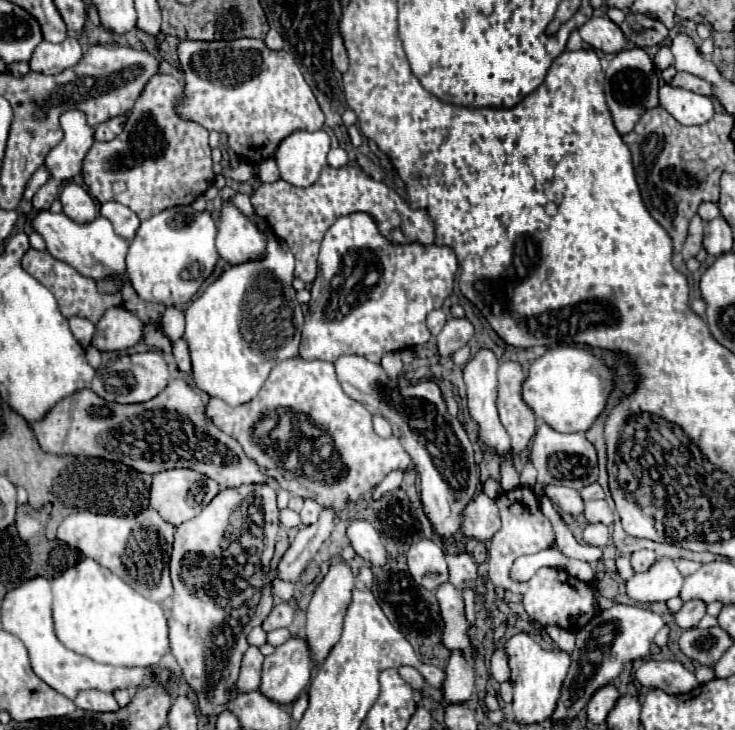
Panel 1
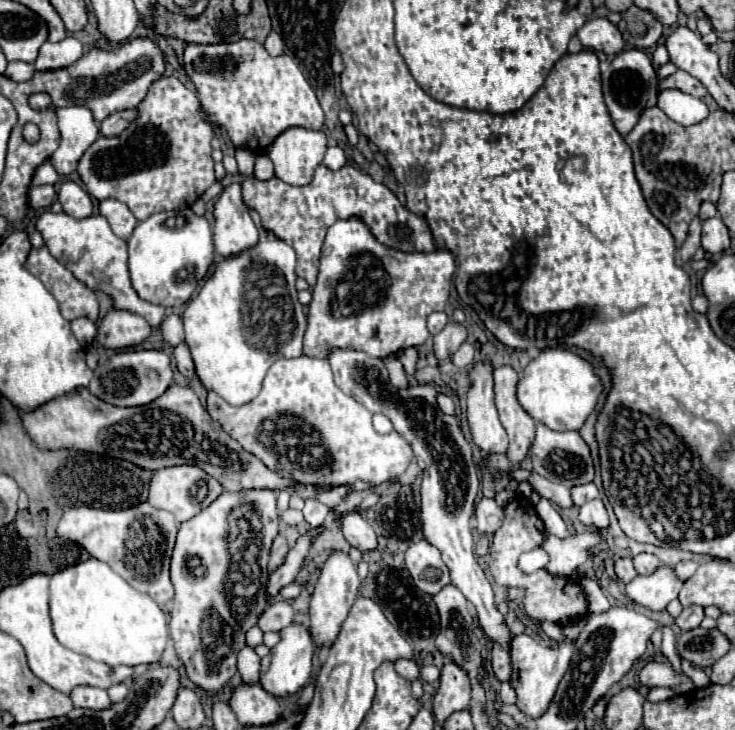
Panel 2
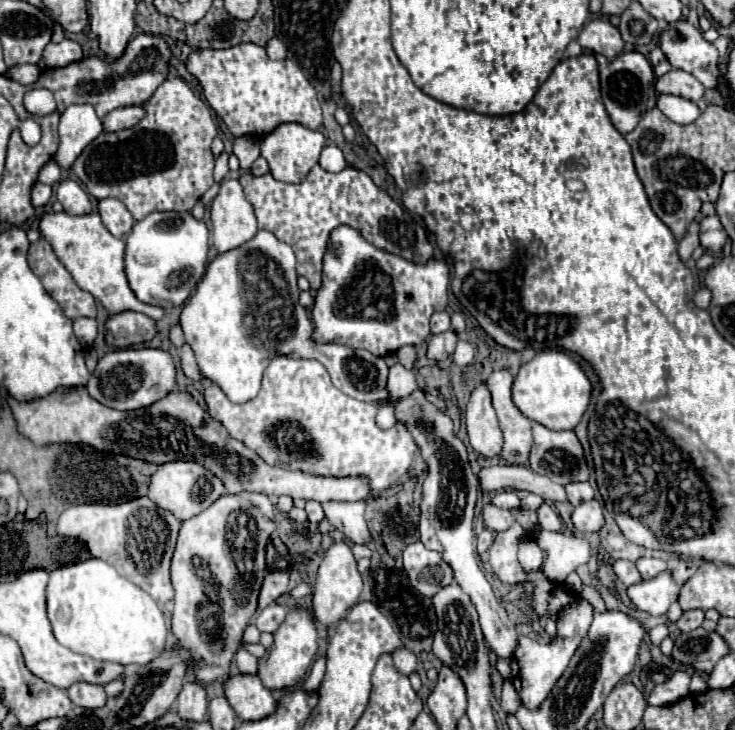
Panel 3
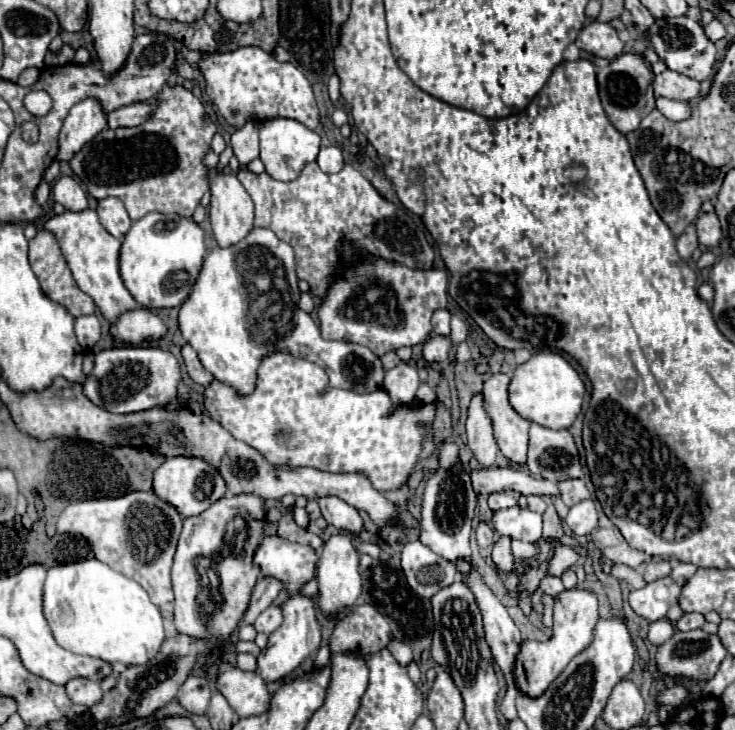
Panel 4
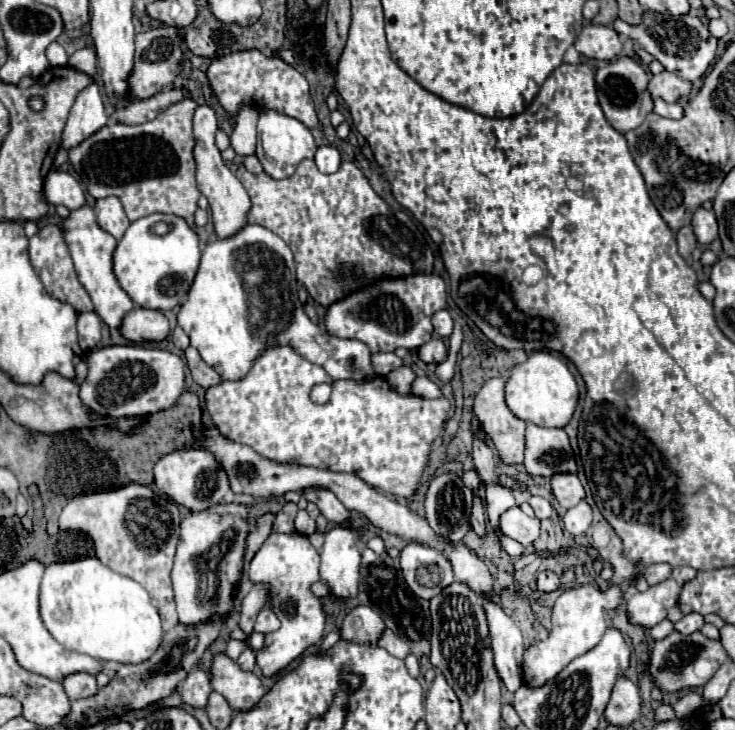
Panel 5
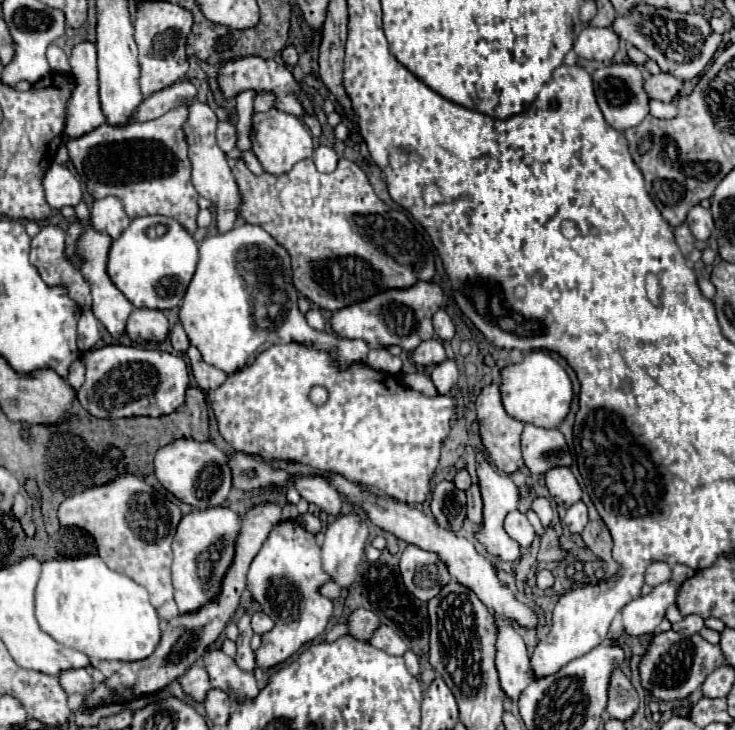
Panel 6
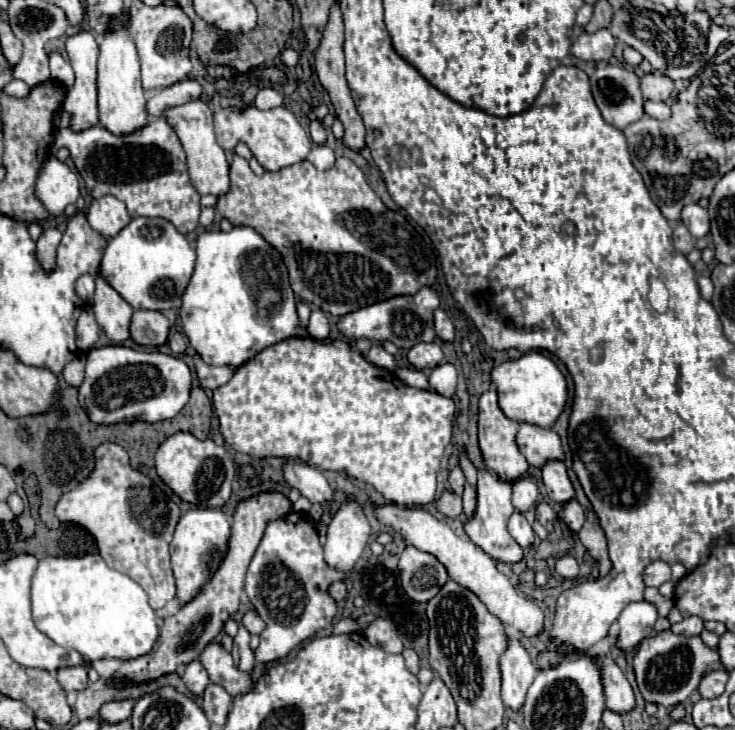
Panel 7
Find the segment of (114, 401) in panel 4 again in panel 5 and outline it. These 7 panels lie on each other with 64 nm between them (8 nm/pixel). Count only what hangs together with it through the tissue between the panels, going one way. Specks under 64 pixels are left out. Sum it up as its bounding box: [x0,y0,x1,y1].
[80,346,184,418]

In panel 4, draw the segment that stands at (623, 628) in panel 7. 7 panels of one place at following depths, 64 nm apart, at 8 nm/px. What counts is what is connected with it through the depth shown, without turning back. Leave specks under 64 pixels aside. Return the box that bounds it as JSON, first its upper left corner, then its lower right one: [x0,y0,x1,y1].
[630,576,680,622]

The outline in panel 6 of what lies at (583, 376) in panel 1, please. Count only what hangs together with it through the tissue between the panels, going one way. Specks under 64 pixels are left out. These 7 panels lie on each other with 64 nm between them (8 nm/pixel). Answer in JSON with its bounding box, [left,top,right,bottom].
[500,350,572,428]

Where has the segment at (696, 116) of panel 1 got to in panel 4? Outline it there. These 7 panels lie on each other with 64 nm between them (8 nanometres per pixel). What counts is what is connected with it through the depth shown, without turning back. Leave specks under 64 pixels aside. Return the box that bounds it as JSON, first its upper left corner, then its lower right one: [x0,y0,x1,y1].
[656,98,690,120]

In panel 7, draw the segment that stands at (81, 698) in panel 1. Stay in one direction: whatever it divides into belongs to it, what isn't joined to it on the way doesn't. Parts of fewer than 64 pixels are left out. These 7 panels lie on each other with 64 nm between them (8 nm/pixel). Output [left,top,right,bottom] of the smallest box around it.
[56,666,88,690]

